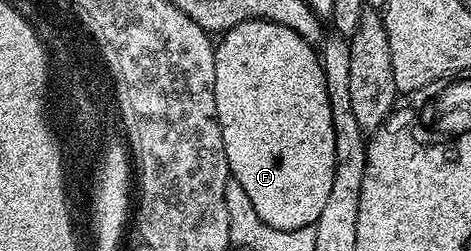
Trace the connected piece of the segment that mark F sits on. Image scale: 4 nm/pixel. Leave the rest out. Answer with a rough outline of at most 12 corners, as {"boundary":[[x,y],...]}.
{"boundary":[[243,22],[214,49],[228,173],[270,228],[334,185],[317,47]]}

